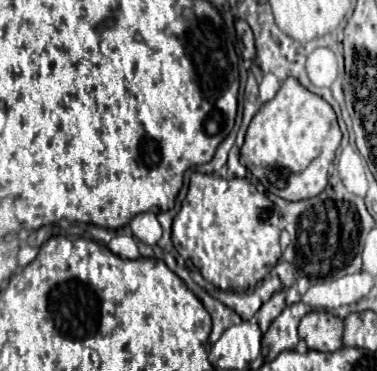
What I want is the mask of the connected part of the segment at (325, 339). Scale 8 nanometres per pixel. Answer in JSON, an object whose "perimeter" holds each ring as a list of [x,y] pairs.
{"perimeter":[[[310,311],[302,317],[298,335],[306,341],[308,349],[314,351],[338,351],[342,347],[344,321],[338,315],[326,311]]]}

